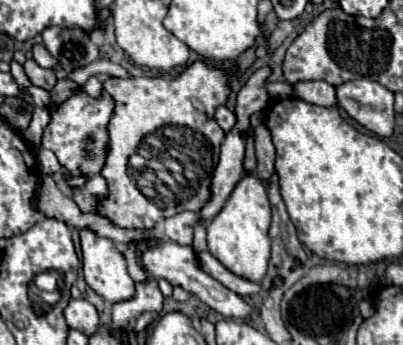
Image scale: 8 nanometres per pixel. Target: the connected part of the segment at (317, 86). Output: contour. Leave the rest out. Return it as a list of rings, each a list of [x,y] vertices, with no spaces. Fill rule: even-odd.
[[[321,80],[297,82],[297,84],[293,84],[293,94],[299,96],[301,100],[317,104],[317,106],[333,106],[333,104],[337,104],[335,88],[331,84],[327,84],[327,82],[321,82]]]

